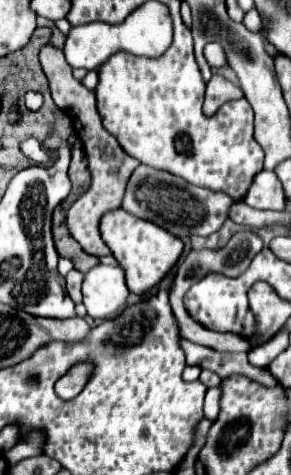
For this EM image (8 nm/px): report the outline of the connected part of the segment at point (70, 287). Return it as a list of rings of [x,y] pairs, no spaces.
[[[72,269],[72,271],[66,275],[66,291],[68,291],[68,295],[72,297],[72,301],[76,303],[78,315],[82,315],[82,313],[80,313],[80,307],[82,307],[82,293],[80,293],[82,279],[84,279],[84,275],[82,275],[80,271],[76,271],[76,269]]]

